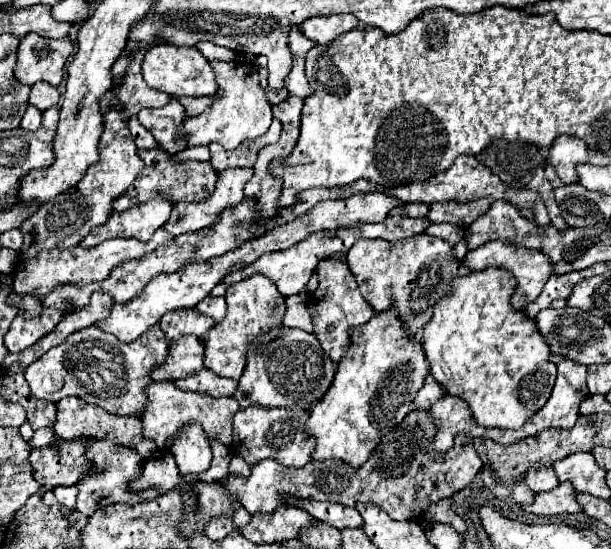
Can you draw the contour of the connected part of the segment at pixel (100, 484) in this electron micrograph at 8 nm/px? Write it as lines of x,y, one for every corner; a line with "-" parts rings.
86,436
88,440
88,448
84,452
84,456
90,458
92,462
92,472
88,476
80,478
80,484
76,484
78,488
78,506
76,510
84,516
94,514
98,508
104,508
108,504
140,504
144,500
154,500
154,496
160,496
162,492
158,488
146,488
140,492
132,492
128,488
128,484
132,480
136,480
142,472
144,466
144,458
130,446
114,446
110,440
104,438
96,438
96,436

